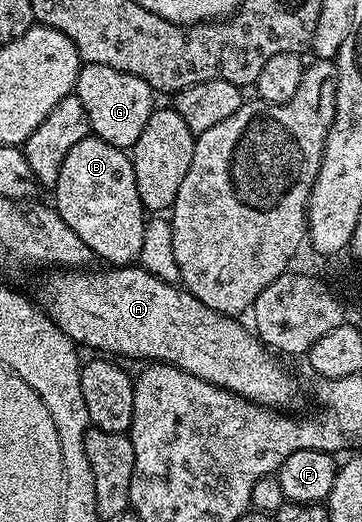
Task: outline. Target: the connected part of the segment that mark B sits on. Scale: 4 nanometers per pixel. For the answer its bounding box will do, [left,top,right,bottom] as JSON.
[55,135,147,266]

